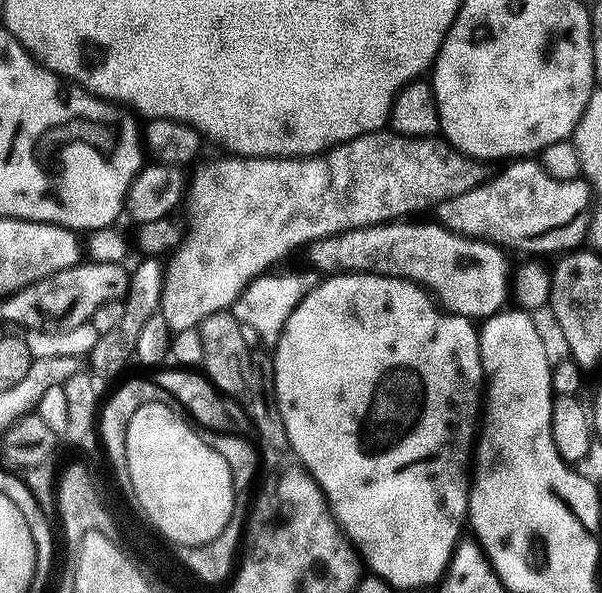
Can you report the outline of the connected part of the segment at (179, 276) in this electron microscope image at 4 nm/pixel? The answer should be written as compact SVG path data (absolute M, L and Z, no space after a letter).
M379 131L376 133L365 133L356 139L346 141L343 145L335 145L334 148L326 150L324 155L311 155L309 157L239 157L237 155L221 155L214 157L211 161L203 160L193 166L194 174L189 174L188 184L184 189L184 207L186 203L186 223L182 241L177 248L169 254L164 265L164 276L162 278L162 304L160 313L170 313L170 321L174 325L186 325L189 329L197 329L208 315L229 310L234 300L239 297L249 281L262 276L271 268L273 261L289 255L293 249L309 246L312 241L319 241L322 237L328 237L332 233L343 233L349 229L359 229L369 225L380 225L399 219L409 218L411 215L422 215L425 209L433 210L444 199L452 199L456 195L464 195L464 191L472 191L472 187L482 184L487 180L487 166L477 161L475 157L465 157L460 150L455 149L449 141L441 136L432 137L405 137L393 131Z

